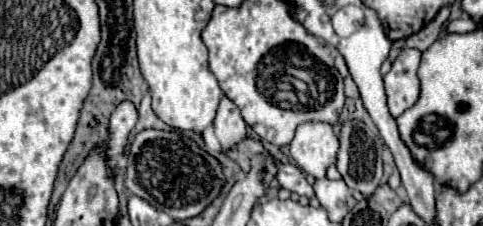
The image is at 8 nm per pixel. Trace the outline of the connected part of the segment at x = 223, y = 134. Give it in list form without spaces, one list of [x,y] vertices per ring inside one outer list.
[[[227,97],[221,99],[215,117],[215,135],[221,143],[221,151],[229,151],[247,139],[247,123],[241,119],[239,107]]]

